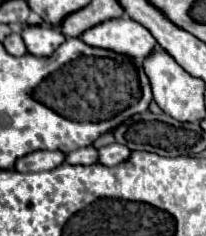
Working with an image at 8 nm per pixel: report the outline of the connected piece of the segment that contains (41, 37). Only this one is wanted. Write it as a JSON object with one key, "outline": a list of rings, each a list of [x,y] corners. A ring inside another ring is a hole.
{"outline":[[[44,24],[44,26],[24,26],[22,40],[30,54],[50,56],[66,40],[66,36],[58,28]]]}

